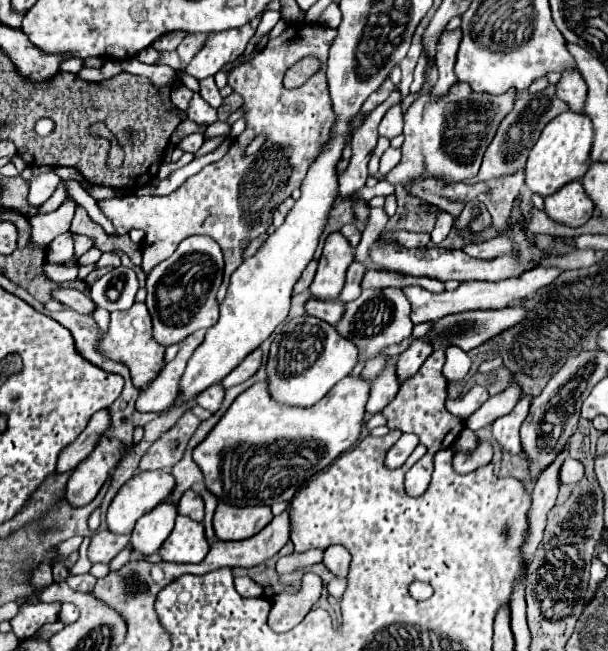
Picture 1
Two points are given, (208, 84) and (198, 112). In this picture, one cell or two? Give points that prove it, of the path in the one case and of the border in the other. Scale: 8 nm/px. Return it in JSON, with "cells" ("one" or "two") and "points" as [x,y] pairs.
{"cells":"two","points":[[198,93],[198,95],[201,96],[201,98],[203,98],[204,103],[207,103],[209,104],[209,106],[212,106],[213,108],[217,109]]}

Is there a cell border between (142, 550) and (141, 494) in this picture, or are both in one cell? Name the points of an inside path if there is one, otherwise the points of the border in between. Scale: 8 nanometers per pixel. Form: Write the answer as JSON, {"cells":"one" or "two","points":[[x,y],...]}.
{"cells":"two","points":[[130,535],[135,529],[139,518],[148,515],[153,508],[159,507],[159,504],[170,499]]}

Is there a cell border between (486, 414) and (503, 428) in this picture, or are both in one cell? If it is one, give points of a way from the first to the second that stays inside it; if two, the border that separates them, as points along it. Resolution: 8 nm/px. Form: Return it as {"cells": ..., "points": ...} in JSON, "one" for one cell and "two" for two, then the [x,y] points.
{"cells":"two","points":[[492,425],[495,420],[511,412],[522,398]]}

